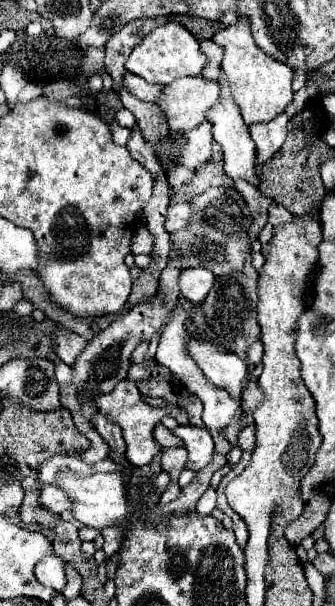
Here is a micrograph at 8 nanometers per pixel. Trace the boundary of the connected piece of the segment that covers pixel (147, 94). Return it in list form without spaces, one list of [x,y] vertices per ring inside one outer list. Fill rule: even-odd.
[[[126,72],[122,76],[122,84],[132,96],[136,96],[144,102],[156,102],[156,98],[162,94],[162,88],[164,88],[164,86],[158,86],[158,84],[148,84],[146,80],[142,80],[140,76],[130,74],[130,72]]]

